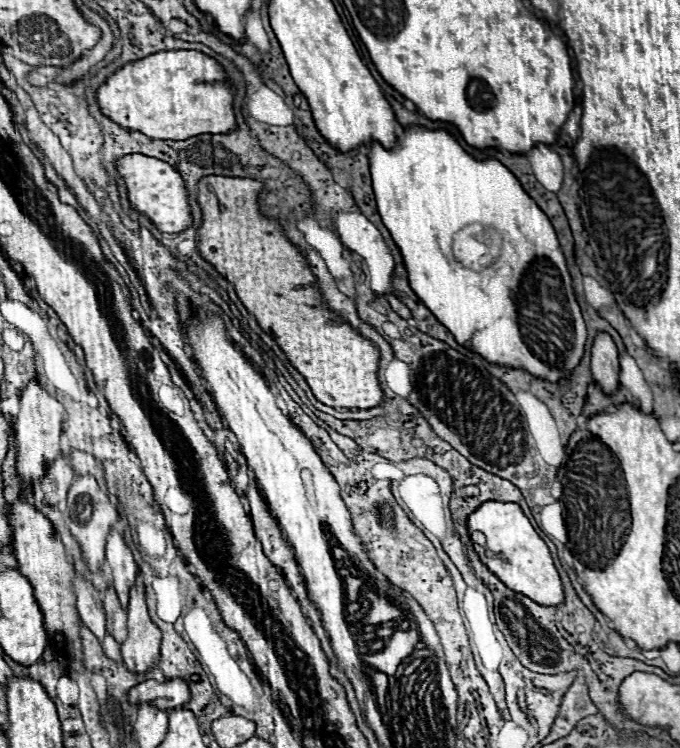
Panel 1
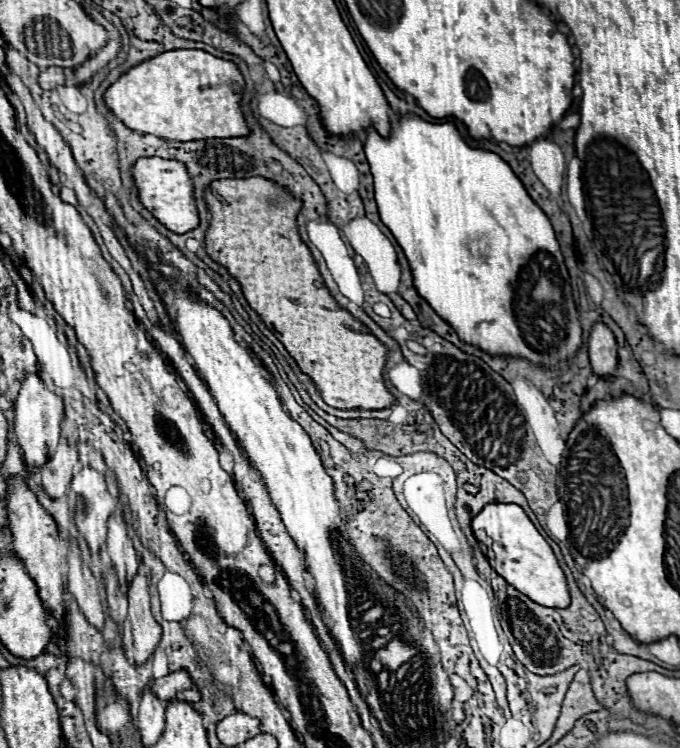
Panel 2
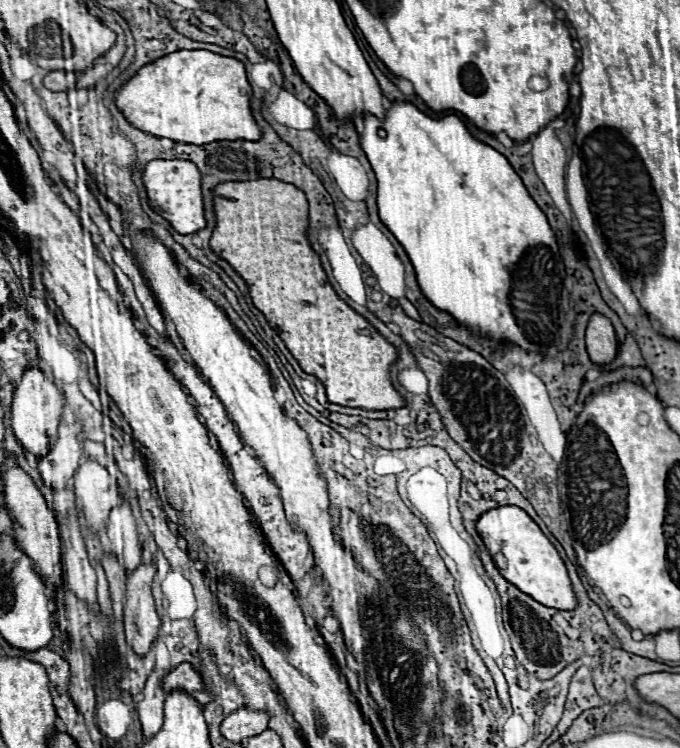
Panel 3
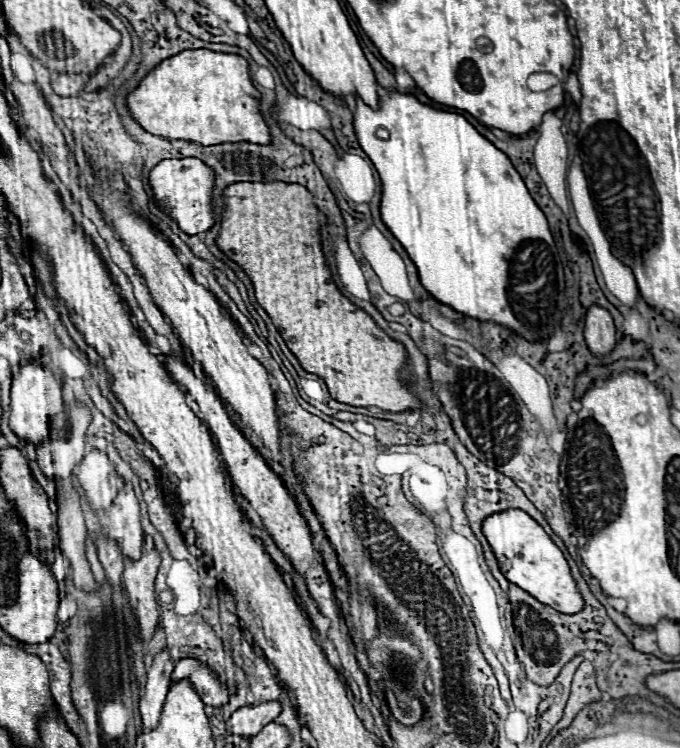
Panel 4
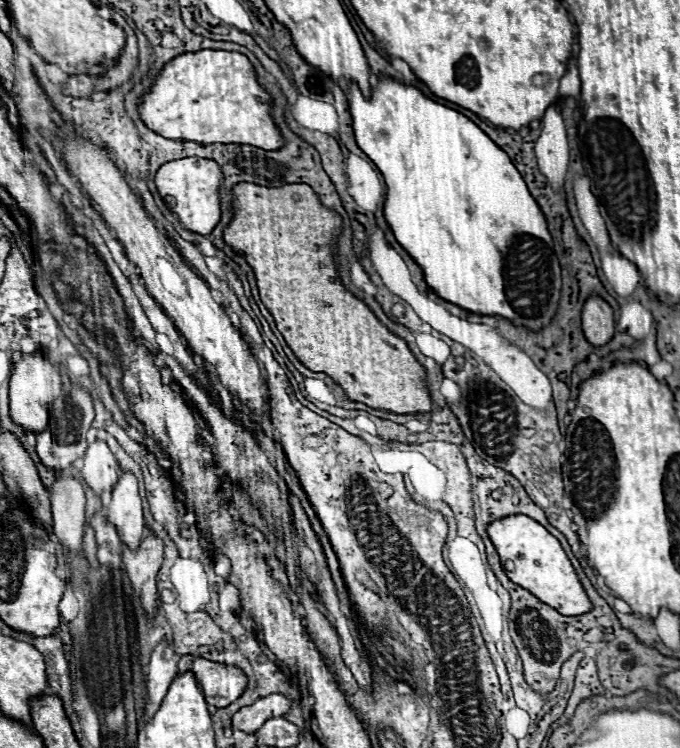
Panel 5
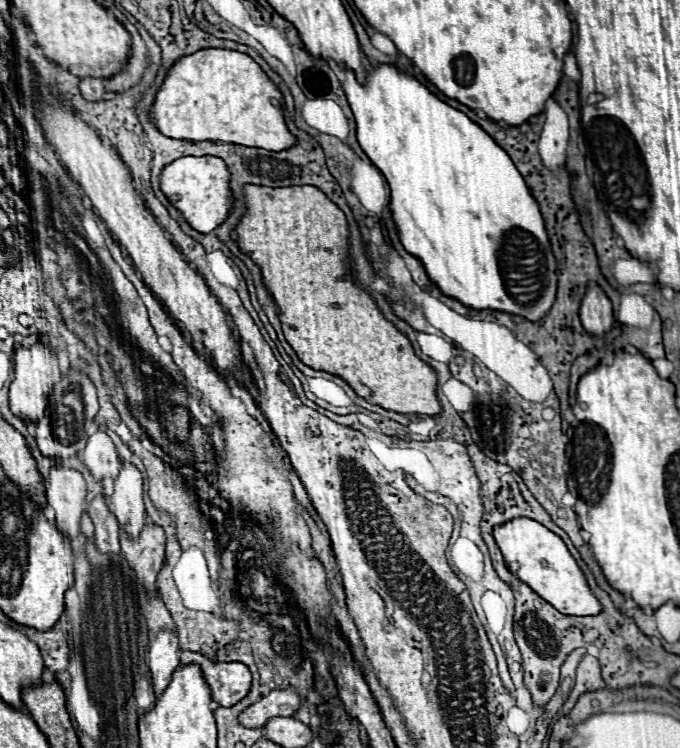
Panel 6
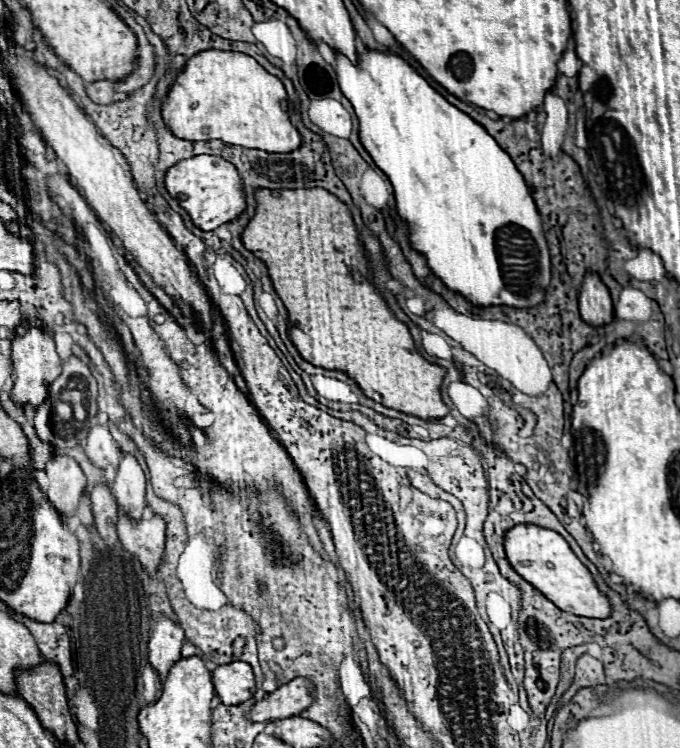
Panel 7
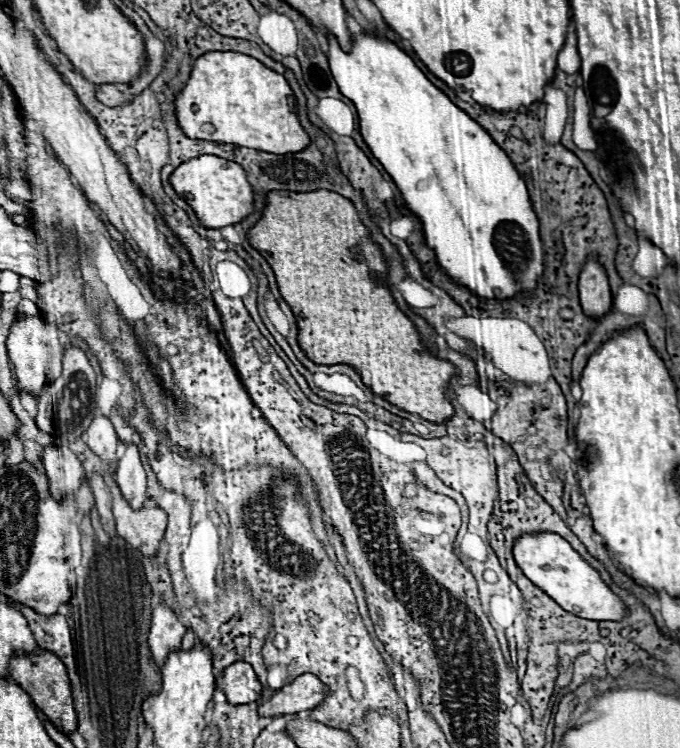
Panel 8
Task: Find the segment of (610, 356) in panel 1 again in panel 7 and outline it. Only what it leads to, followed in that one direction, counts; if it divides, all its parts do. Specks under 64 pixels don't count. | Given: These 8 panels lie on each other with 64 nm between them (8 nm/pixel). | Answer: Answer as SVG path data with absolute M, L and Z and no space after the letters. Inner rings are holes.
M596 272L584 276L580 290L580 314L590 326L604 326L614 318L610 292Z

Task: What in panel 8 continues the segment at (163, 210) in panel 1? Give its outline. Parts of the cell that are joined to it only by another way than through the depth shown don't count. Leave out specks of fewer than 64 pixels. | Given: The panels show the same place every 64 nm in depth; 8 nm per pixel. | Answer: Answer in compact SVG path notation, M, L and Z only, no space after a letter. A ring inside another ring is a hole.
M204 154L198 158L192 158L188 162L182 162L170 176L170 182L174 190L186 198L186 202L194 208L198 220L206 228L224 228L234 226L246 220L250 214L254 214L254 188L248 182L246 170L232 162L224 160L220 156Z

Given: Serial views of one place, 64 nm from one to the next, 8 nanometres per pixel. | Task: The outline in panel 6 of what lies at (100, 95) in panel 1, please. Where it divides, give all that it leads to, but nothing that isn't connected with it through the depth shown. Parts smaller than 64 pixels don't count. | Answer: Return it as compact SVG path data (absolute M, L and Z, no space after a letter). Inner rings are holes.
M206 48L178 60L152 106L152 122L158 130L176 140L192 142L234 142L248 148L282 152L296 144L280 108L280 88L262 68L242 52Z

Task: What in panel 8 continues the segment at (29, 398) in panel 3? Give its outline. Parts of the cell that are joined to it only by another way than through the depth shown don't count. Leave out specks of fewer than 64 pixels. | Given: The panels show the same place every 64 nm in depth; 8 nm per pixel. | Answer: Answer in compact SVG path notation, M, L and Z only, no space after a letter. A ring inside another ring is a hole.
M22 314L22 316L18 316L16 322L10 328L6 346L8 346L8 356L10 356L10 362L14 366L20 390L40 394L40 390L44 388L46 382L52 382L54 378L58 378L58 374L62 370L64 346L60 344L56 324L48 322L42 314L34 314L34 316Z

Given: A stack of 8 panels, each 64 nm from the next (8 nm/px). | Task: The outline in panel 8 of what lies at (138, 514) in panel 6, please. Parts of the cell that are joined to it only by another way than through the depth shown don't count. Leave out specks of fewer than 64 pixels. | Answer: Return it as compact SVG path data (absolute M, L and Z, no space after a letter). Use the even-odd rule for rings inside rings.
M128 444L124 456L118 462L116 468L116 482L122 492L122 496L130 502L132 508L140 508L148 496L146 496L146 472L140 462L140 454L136 444Z

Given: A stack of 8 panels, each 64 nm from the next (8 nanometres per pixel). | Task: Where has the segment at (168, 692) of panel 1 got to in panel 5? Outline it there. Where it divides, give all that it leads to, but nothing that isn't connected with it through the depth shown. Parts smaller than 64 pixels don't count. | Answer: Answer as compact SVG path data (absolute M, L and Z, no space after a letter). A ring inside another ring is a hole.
M184 654L178 660L178 672L188 670L196 674L198 684L206 694L206 702L216 708L230 706L230 702L242 696L242 690L246 690L248 684L248 676L238 666L226 666L200 656Z

